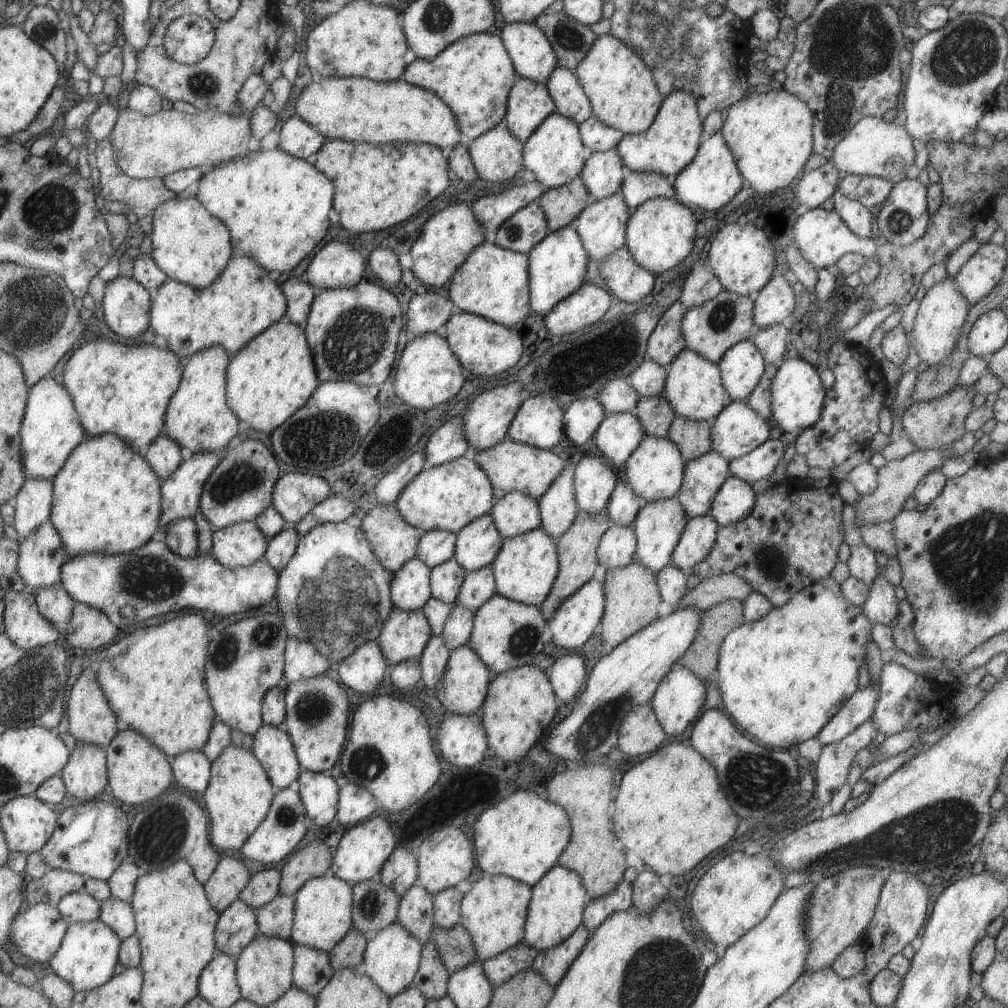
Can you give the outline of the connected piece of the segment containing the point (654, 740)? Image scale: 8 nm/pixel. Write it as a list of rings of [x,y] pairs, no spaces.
[[[645,703],[632,708],[621,720],[616,747],[629,756],[645,756],[655,752],[667,737],[650,703]]]

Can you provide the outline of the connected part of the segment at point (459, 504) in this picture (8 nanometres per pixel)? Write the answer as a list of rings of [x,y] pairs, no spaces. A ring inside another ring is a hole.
[[[461,456],[434,467],[421,469],[404,487],[393,505],[403,520],[422,533],[444,530],[456,533],[470,520],[491,508],[492,486],[473,460]]]

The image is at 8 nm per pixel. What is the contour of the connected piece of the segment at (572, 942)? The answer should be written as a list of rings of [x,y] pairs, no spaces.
[[[583,923],[579,924],[571,934],[557,946],[544,951],[537,951],[532,960],[532,967],[552,987],[563,978],[575,957],[581,952],[583,945],[590,937],[590,933]]]

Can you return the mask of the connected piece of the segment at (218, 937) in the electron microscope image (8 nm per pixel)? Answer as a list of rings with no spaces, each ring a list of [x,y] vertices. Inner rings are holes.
[[[237,897],[219,912],[214,943],[218,952],[236,958],[257,934],[256,911]]]

